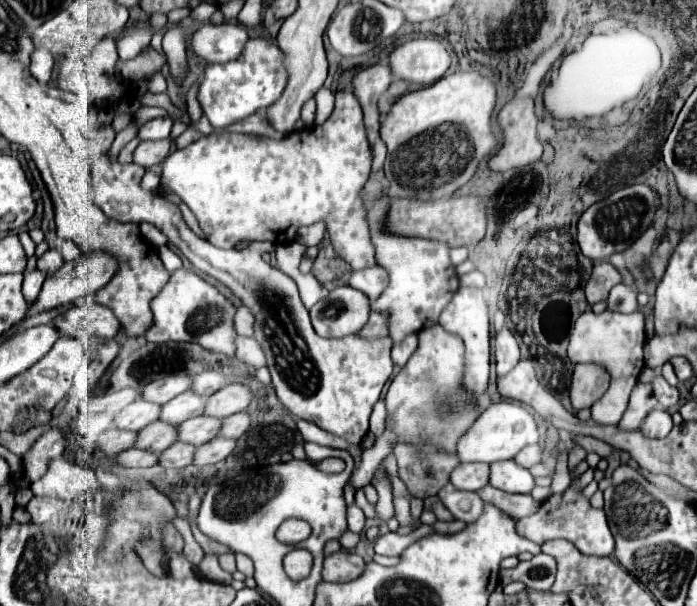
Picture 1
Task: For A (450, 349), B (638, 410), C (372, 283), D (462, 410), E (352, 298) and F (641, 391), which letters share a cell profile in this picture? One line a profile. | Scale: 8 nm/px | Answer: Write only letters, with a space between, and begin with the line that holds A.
A D
B F
C
E

